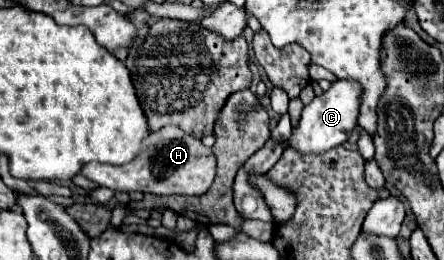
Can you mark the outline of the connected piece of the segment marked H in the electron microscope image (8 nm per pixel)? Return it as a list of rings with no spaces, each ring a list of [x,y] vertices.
[[[167,125],[151,133],[143,141],[139,157],[135,157],[131,163],[121,167],[89,163],[83,167],[81,173],[87,179],[111,191],[141,191],[141,193],[153,193],[153,195],[199,197],[209,191],[215,179],[215,155],[209,147],[201,143],[201,139],[187,135],[175,125]]]

